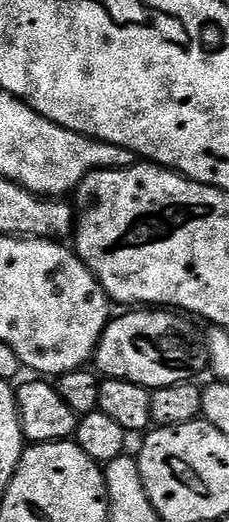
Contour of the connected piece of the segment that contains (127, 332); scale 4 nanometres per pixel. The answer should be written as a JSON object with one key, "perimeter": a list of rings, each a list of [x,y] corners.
{"perimeter":[[[169,309],[126,311],[129,312],[118,319],[117,316],[110,318],[93,353],[92,362],[104,378],[131,381],[140,387],[148,387],[150,392],[155,392],[160,387],[196,380],[196,375],[208,368],[207,339],[204,334],[197,332],[196,322]]]}

